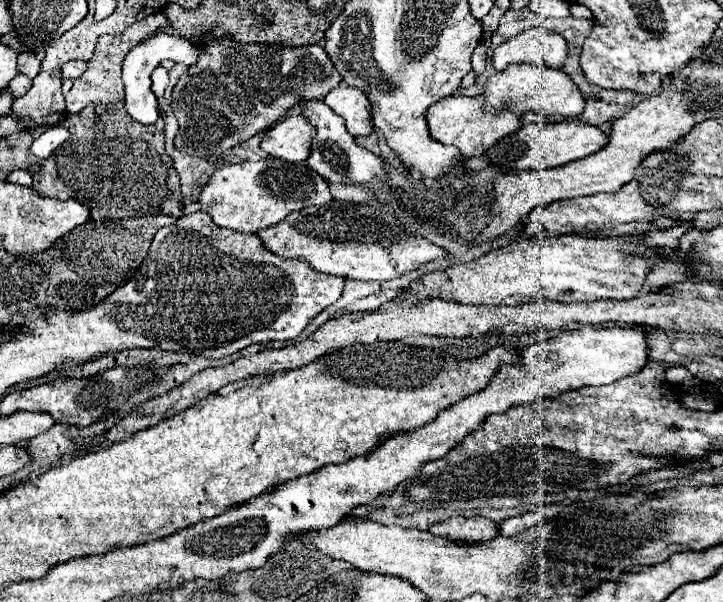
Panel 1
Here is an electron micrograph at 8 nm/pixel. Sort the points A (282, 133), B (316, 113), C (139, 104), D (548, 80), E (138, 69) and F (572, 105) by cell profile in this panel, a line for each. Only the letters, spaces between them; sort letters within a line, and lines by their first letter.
A
B
C E
D F

